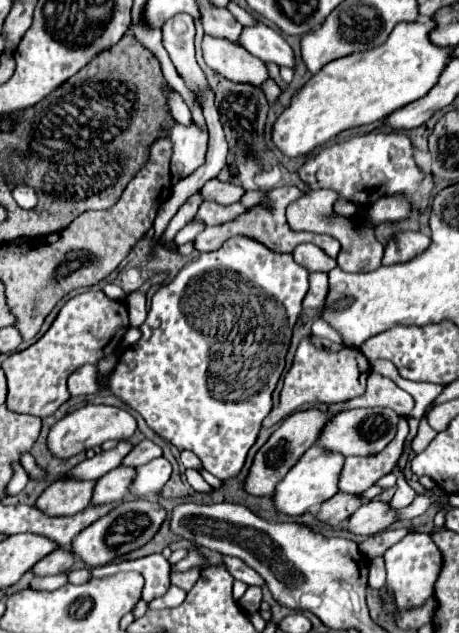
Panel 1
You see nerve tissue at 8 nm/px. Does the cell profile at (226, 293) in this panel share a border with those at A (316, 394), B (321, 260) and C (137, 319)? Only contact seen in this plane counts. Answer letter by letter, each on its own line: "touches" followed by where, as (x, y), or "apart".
A: touches (265, 416)
B: touches (300, 263)
C: touches (145, 319)

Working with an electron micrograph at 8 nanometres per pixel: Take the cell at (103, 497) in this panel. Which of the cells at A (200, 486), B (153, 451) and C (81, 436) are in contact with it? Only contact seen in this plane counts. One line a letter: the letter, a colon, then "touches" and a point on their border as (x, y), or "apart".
A: apart
B: touches (128, 466)
C: apart

